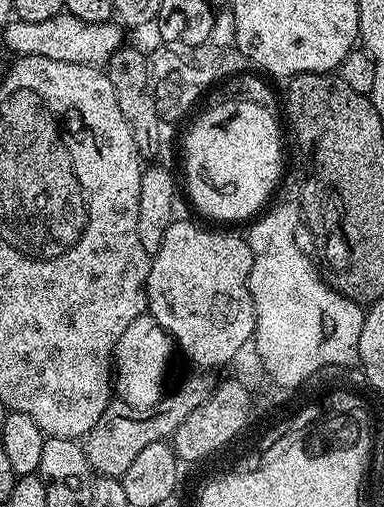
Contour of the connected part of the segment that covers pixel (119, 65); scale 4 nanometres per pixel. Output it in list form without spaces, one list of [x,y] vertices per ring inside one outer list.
[[[129,45],[122,46],[105,64],[105,72],[111,81],[112,88],[115,89],[119,111],[131,126],[137,154],[147,161],[149,159],[161,159],[169,154],[173,149],[173,145],[171,142],[165,141],[161,135],[163,124],[155,107],[150,62],[146,54],[143,55],[139,50],[129,47]]]

